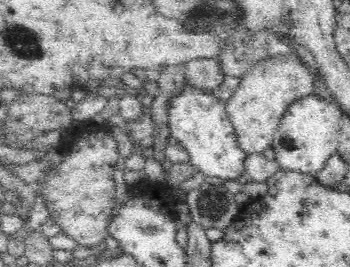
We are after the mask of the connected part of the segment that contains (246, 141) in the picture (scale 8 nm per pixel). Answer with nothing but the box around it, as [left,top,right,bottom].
[225,50,324,155]

